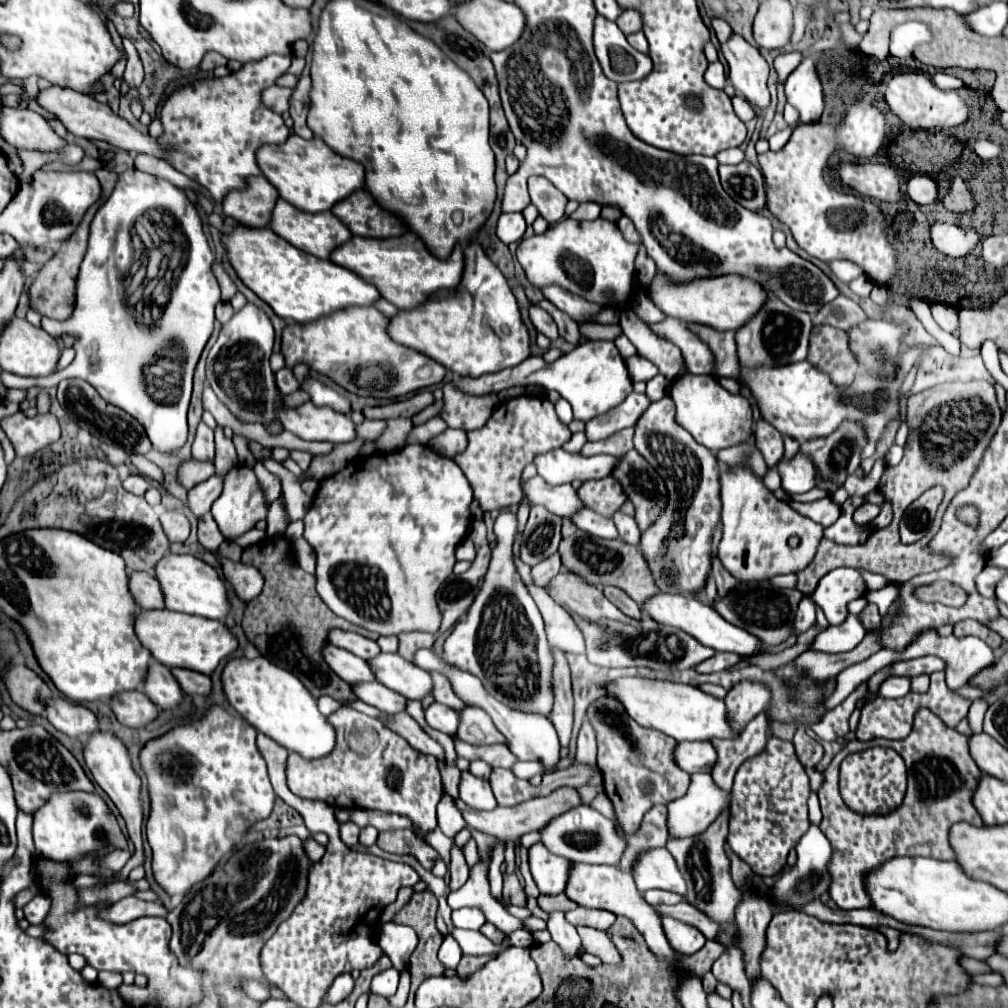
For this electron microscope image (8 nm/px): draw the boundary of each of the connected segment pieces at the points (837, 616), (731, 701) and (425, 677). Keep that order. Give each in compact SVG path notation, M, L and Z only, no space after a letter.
M838 568L828 572L816 586L812 600L818 602L826 614L830 626L840 624L846 616L846 604L854 598L864 596L866 586L854 568Z
M742 680L736 684L728 696L724 698L728 710L728 722L734 732L742 732L746 724L766 708L770 700L770 692L766 686L750 680Z
M380 652L378 656L368 660L370 670L376 678L376 682L388 686L390 690L412 698L412 700L422 700L424 696L432 694L432 680L430 674L412 662L404 660L400 654L384 654Z

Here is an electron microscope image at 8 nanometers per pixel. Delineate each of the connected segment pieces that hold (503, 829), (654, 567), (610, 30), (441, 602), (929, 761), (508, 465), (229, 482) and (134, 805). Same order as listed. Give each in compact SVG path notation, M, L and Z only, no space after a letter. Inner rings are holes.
M562 786L562 788L556 788L552 794L548 796L542 796L542 798L532 798L532 800L526 800L514 808L494 808L492 812L482 812L482 810L474 810L474 808L466 808L466 804L458 804L468 828L474 828L474 830L480 830L480 832L486 832L486 834L492 834L500 840L518 840L522 834L526 832L534 832L542 826L546 826L554 816L560 816L562 812L570 810L570 808L576 808L580 806L582 800L580 800L580 794L576 788L568 788L568 786Z
M670 396L648 406L648 410L636 422L634 448L648 460L648 464L662 476L668 502L662 514L654 520L644 536L664 536L664 544L648 556L654 584L662 592L694 596L706 586L712 564L712 536L720 522L720 466L714 452L698 444L682 426L674 420L674 402Z
M604 16L595 19L594 50L606 78L614 82L642 80L652 72L650 56L634 50L616 22Z
M482 520L472 522L468 538L474 540L474 546L476 546L476 558L472 562L472 568L464 574L450 576L446 580L446 584L438 590L438 606L442 608L442 628L440 628L440 632L454 626L462 618L462 614L468 612L470 604L476 598L474 592L478 592L478 584L488 572L490 546L488 546L488 540L486 540L486 526L484 526Z
M918 710L916 718L914 718L914 728L910 732L908 738L904 740L872 740L872 742L850 742L846 744L830 762L830 766L824 770L824 784L818 790L818 798L820 798L820 806L822 806L822 822L820 822L820 830L824 832L824 836L830 840L832 844L832 858L828 864L828 872L832 878L830 884L830 898L838 904L838 908L842 910L852 910L852 908L868 908L870 906L870 898L864 892L864 876L868 872L868 868L876 868L878 864L882 864L884 860L892 858L892 856L928 856L928 858L936 858L936 860L954 860L954 852L948 844L948 830L954 822L970 822L974 826L982 826L982 818L980 814L974 810L972 806L972 792L978 784L980 778L980 768L974 764L970 750L968 750L968 738L952 728L946 728L946 724L942 724L942 720L938 720L938 716L934 716L930 710ZM874 746L886 746L896 750L908 768L908 790L906 796L902 800L902 804L888 812L888 814L858 814L854 810L850 810L838 790L838 776L840 776L840 762L854 752L864 752L868 748Z
M516 396L506 404L500 404L482 428L468 432L468 448L454 460L466 474L474 490L474 498L480 502L480 508L484 512L494 508L500 510L522 500L520 490L522 470L538 454L560 448L570 436L572 434L568 426L558 420L554 404L548 398Z
M234 466L226 478L224 478L224 490L218 496L218 500L212 504L212 516L226 540L236 540L238 536L252 530L260 520L266 520L268 514L268 502L264 496L264 490L254 474L252 468L246 466Z
M94 732L88 736L86 744L84 744L84 762L86 766L90 768L92 772L92 778L96 780L96 784L110 796L110 800L116 804L116 808L120 810L124 822L126 822L126 830L128 830L128 836L134 844L134 854L132 858L126 862L126 865L114 875L115 882L127 880L130 870L136 868L136 866L142 866L144 864L144 848L142 848L142 836L140 836L140 830L142 830L142 806L140 806L140 778L136 776L136 772L132 770L132 762L128 758L128 752L126 752L126 746L112 734L108 732Z

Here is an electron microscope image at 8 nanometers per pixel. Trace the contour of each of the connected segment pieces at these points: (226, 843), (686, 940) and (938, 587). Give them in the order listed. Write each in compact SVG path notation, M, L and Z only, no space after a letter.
M210 706L200 724L176 726L148 740L138 758L150 796L146 836L152 848L154 878L170 896L184 896L196 882L210 876L220 858L234 848L236 834L244 834L254 822L268 818L274 808L276 796L268 780L266 762L256 748L256 730L228 706Z
M662 918L662 928L666 938L670 940L670 946L682 954L694 954L698 952L706 938L702 936L702 932L690 924L682 924L680 920L670 920L670 918Z
M936 580L928 586L918 586L914 590L914 596L922 602L940 602L946 606L964 606L968 600L966 590L942 580Z

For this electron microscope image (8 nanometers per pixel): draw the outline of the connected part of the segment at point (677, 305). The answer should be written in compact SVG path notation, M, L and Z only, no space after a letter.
M656 274L648 286L648 296L656 308L666 316L678 318L684 322L698 322L712 326L716 330L738 330L746 324L766 302L766 294L758 282L734 274L734 276L716 276L716 278L698 278L688 280L686 284L676 284L664 274Z

